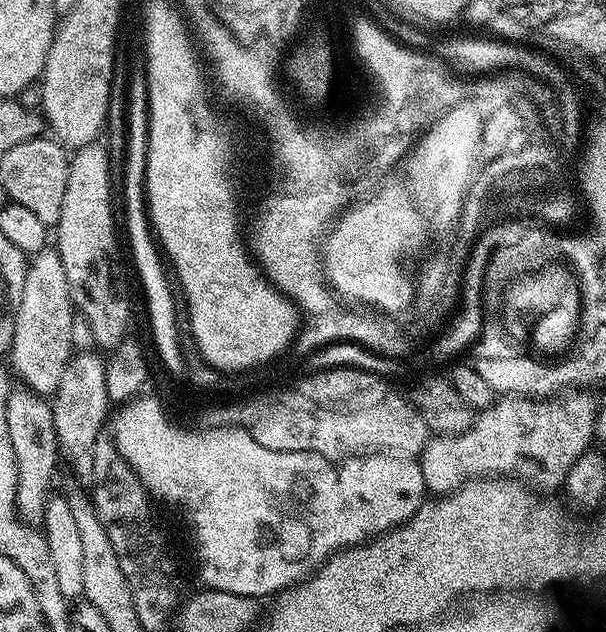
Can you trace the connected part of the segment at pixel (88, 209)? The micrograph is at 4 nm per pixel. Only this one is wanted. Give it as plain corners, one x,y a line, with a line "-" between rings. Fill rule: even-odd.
87,144
71,153
62,214
54,225
54,247
66,269
75,311
84,315
96,348
115,350
129,335
128,323
133,323
134,315
128,301
128,288
120,273
120,248
116,245
116,220
112,217
112,164
102,144

